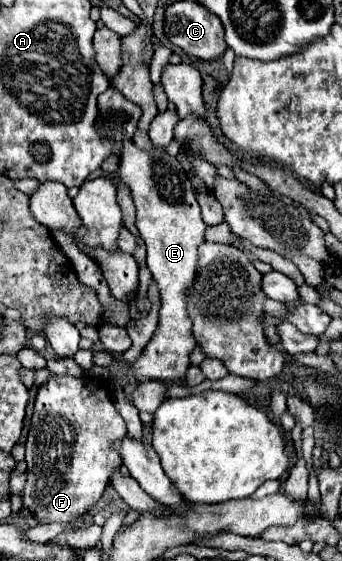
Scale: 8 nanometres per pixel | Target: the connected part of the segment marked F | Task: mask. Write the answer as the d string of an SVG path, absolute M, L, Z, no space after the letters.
M52 375L36 395L26 441L28 479L22 491L22 509L30 511L40 525L68 525L80 519L102 497L112 469L122 465L110 443L124 435L124 419L116 413L106 383L90 377Z

